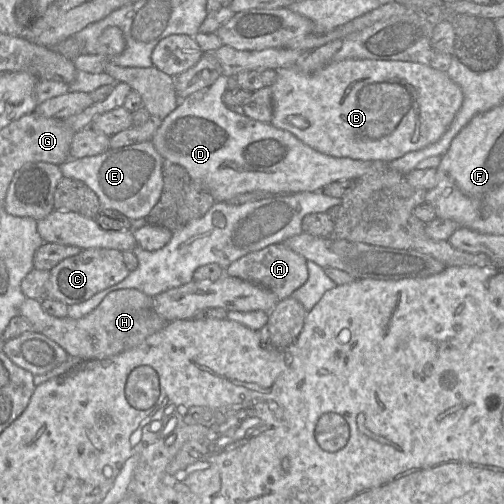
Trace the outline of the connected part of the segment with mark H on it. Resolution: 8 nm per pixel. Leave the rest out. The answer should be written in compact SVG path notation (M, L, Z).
M120 289L109 293L92 312L80 319L51 316L43 309L41 300L29 298L26 298L20 306L19 315L30 321L34 332L44 334L61 346L70 357L80 359L80 361L104 359L118 355L141 344L147 337L160 331L168 323L154 310L153 299L136 289Z

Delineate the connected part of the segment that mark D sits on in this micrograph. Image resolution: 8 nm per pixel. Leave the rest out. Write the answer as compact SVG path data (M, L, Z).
M220 75L211 86L194 92L185 99L180 99L178 106L159 122L151 139L163 159L183 167L190 179L203 186L215 202L226 202L239 194L254 191L265 191L273 195L317 192L333 182L357 180L368 173L374 161L337 158L322 154L288 131L231 111L222 100L227 81L227 76Z

